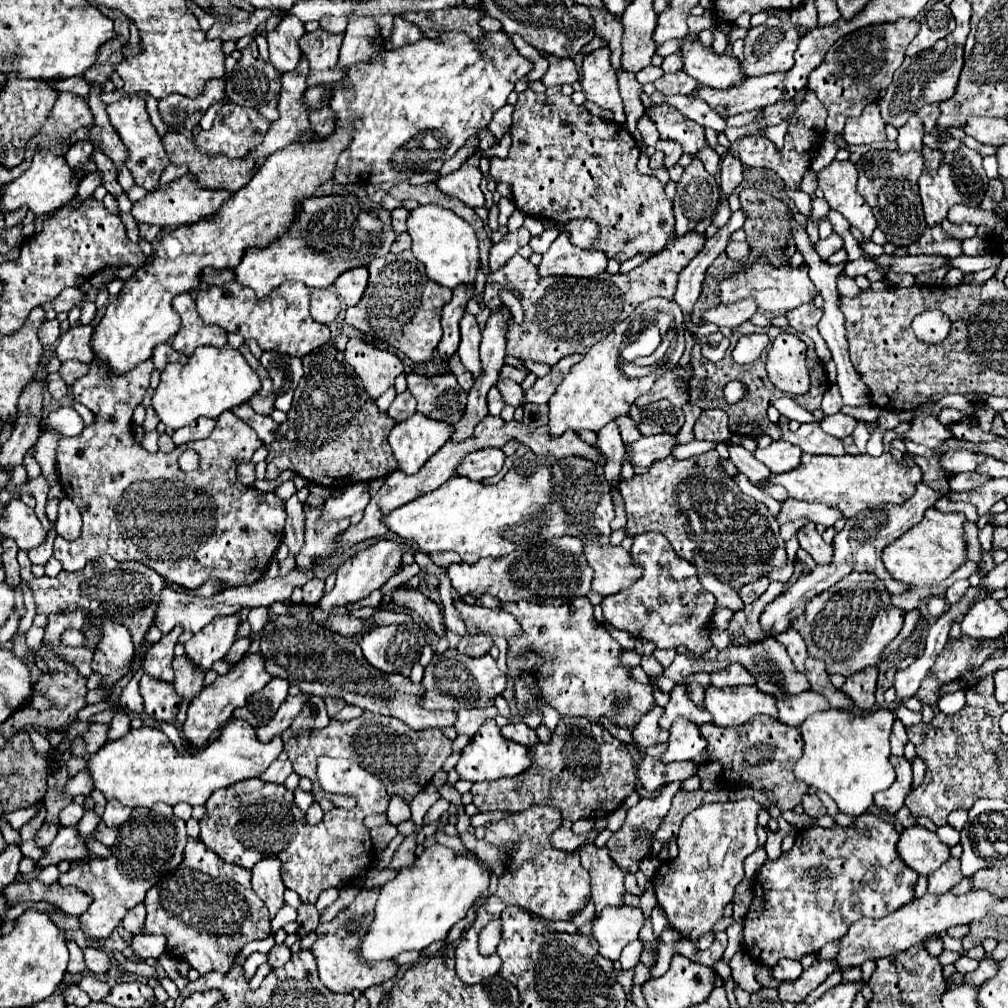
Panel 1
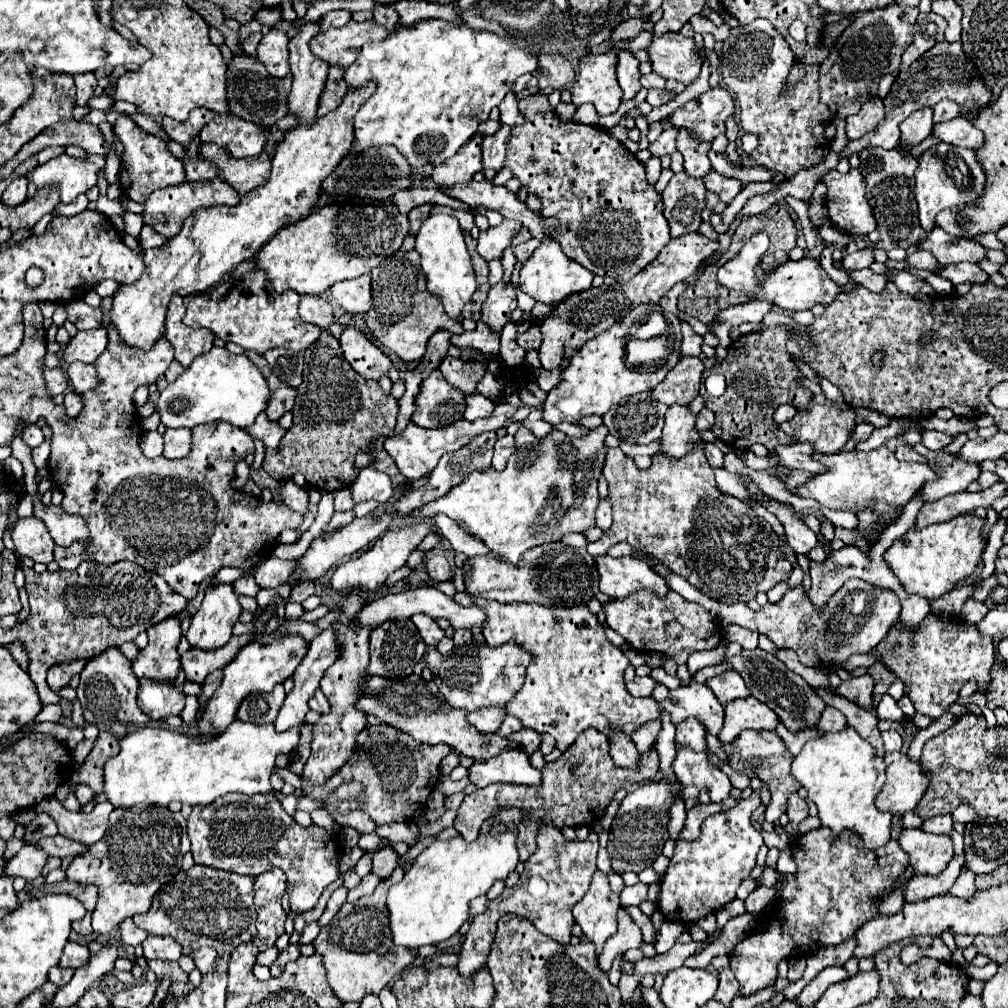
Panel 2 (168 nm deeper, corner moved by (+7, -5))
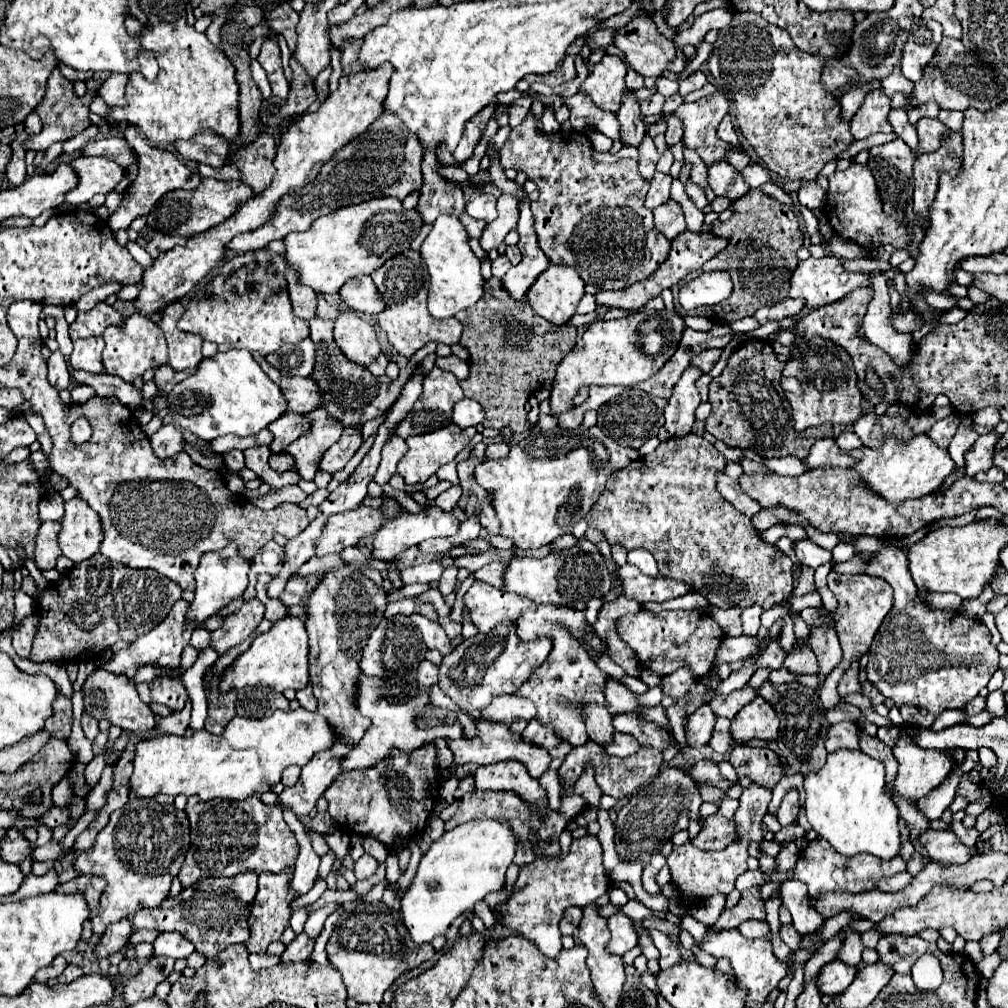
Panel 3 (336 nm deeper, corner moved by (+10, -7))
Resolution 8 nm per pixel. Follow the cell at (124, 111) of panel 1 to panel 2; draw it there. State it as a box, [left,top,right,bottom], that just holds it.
[114,114,186,202]

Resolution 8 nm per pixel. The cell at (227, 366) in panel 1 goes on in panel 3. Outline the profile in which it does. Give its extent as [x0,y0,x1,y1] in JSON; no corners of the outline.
[167,348,287,442]

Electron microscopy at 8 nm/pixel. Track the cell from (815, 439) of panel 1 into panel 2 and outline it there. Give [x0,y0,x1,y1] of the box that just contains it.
[780,394,856,454]

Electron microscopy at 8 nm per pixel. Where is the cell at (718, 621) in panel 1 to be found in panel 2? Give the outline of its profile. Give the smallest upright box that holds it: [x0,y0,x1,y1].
[650,558,900,668]

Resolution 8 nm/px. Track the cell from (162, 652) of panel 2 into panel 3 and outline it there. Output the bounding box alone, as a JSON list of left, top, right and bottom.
[101,598,193,678]

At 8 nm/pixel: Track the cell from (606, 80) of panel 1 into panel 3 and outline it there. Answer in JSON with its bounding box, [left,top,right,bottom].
[581,54,625,112]

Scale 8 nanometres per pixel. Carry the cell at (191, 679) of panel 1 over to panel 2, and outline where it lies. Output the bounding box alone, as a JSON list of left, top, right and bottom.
[180,634,254,684]

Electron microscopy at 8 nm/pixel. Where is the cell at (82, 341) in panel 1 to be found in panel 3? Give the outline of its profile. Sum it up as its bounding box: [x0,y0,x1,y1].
[69,338,105,374]

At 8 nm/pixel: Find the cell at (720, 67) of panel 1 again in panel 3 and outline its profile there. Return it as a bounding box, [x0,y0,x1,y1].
[613,16,675,76]

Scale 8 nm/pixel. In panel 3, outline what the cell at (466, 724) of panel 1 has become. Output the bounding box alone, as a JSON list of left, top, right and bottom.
[481,694,537,726]

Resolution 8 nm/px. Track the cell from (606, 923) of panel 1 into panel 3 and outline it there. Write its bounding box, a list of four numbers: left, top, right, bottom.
[605,912,637,956]

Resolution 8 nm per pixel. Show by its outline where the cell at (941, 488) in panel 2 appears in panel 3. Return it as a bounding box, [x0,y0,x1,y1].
[965,434,1001,476]

